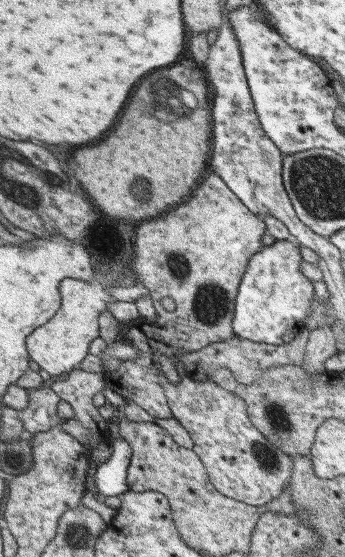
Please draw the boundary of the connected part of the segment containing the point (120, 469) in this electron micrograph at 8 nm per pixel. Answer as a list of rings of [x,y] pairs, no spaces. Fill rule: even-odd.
[[[121,436],[117,441],[112,440],[111,446],[114,448],[113,456],[103,465],[98,465],[95,473],[95,486],[99,496],[99,500],[109,496],[122,496],[129,491],[127,486],[127,471],[132,461],[133,447],[126,441],[125,437]]]

